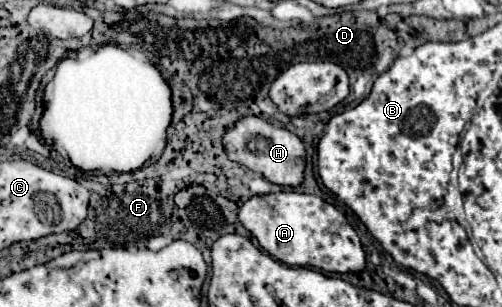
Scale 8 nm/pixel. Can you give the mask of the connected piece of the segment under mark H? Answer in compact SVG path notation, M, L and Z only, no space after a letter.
M245 116L237 120L223 136L225 154L229 160L247 166L253 172L263 174L269 182L281 186L299 186L305 170L305 146L287 128L277 128L257 116Z

